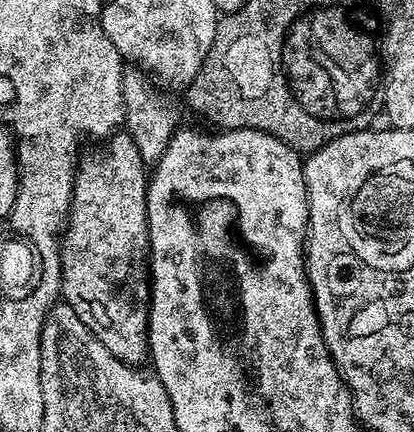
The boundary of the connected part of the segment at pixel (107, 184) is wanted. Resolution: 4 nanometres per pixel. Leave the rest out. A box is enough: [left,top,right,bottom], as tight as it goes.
[59,131,149,365]

